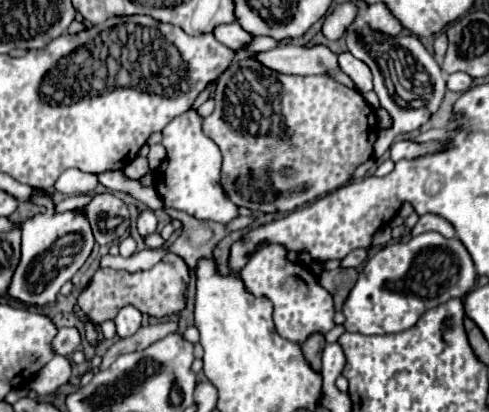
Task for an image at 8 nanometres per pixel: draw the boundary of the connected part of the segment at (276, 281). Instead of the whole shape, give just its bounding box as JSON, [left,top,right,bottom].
[240,245,334,343]

